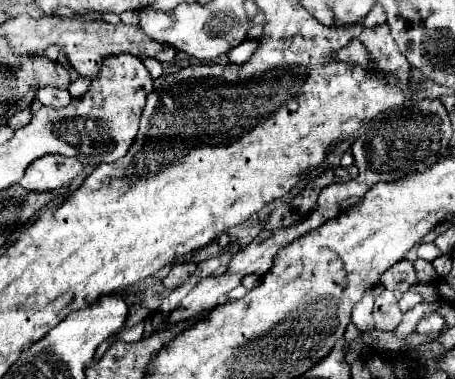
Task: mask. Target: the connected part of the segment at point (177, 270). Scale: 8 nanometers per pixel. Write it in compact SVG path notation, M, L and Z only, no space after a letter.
M181 264L181 266L175 266L175 268L167 274L167 278L165 278L165 286L167 286L169 290L181 286L181 284L189 278L189 274L193 274L193 272L195 272L195 266L193 266L193 264Z

